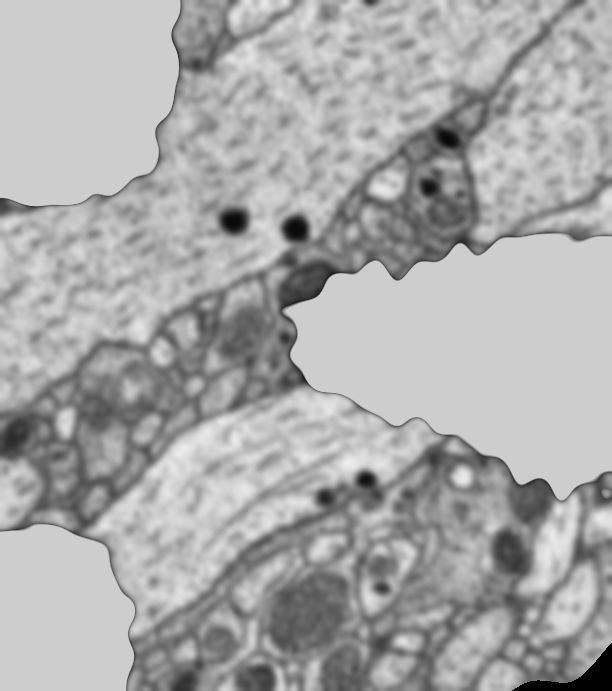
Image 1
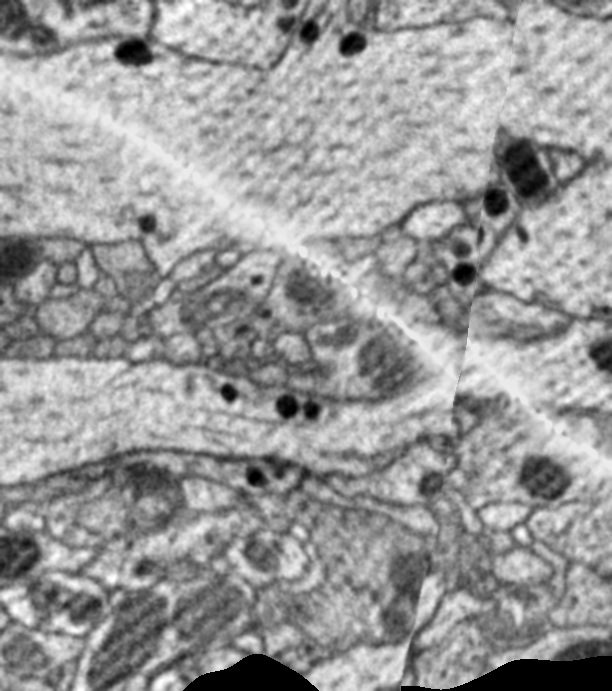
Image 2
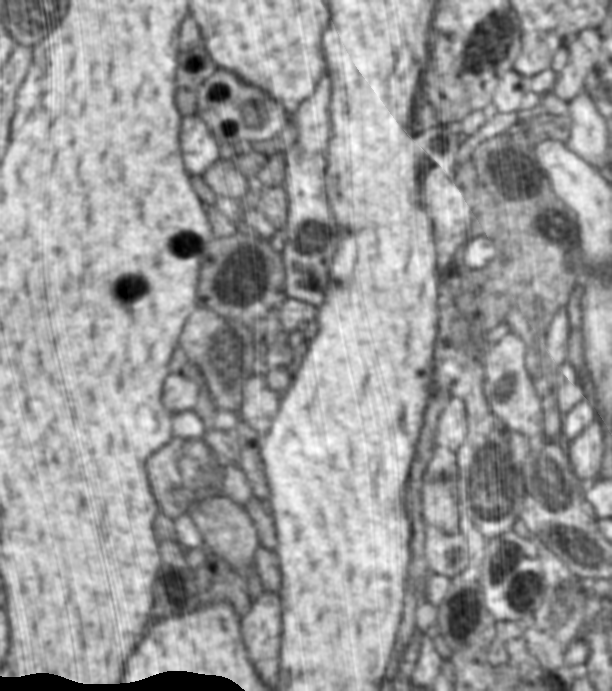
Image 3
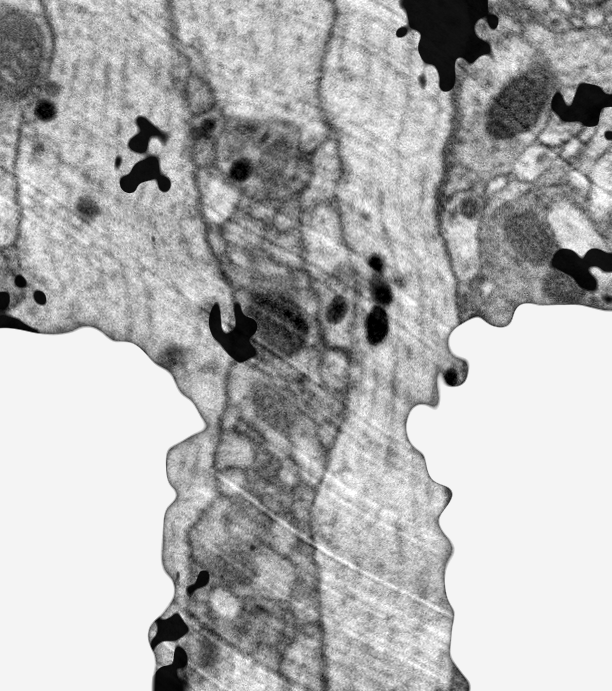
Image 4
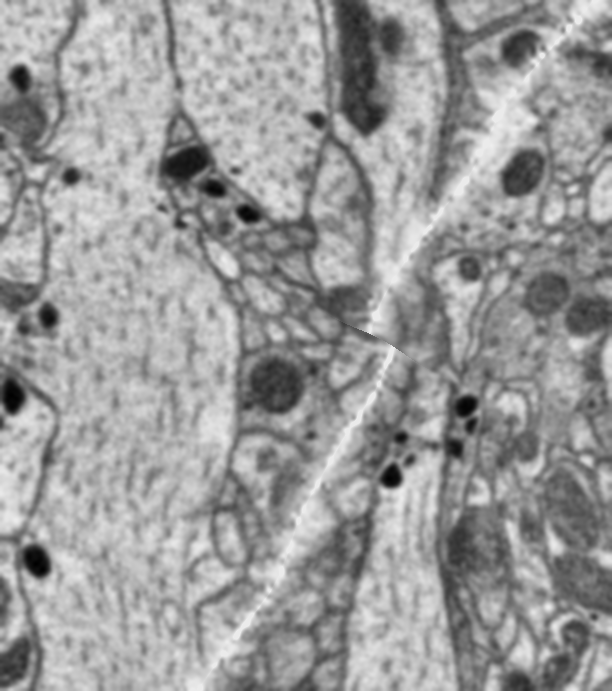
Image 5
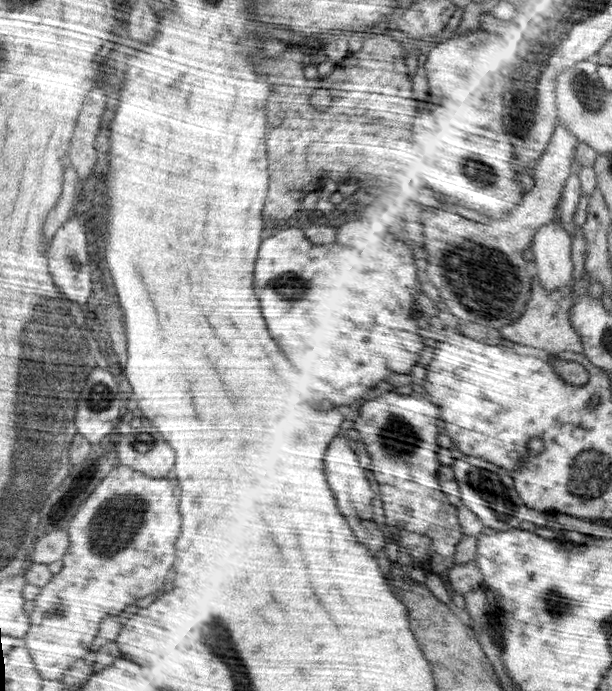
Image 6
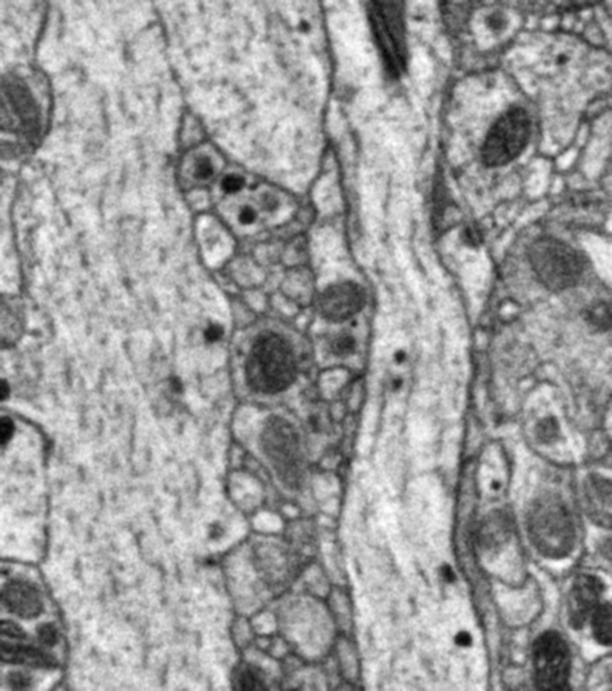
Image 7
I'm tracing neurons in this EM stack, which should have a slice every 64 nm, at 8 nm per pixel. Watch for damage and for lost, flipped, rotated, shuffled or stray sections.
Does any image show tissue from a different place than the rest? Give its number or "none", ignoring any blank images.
6

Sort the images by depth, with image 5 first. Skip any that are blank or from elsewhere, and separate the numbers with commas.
5, 2, 7, 3, 1, 4

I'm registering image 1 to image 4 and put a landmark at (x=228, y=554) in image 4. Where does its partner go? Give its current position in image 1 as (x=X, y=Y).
(x=105, y=392)

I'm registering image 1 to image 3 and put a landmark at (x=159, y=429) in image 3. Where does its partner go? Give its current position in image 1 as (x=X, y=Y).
(x=139, y=339)

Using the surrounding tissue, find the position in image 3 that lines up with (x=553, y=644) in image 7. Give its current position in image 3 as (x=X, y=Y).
(x=467, y=600)

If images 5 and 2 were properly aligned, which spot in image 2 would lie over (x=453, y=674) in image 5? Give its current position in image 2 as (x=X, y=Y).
(x=12, y=472)

